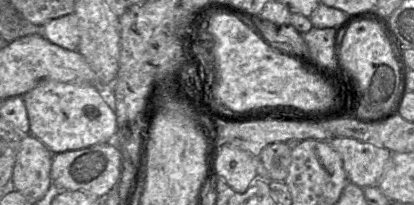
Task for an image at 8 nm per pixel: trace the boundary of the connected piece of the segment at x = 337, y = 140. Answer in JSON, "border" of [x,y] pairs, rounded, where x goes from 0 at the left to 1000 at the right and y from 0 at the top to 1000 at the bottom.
{"border":[[[804,668],[797,683],[773,683],[773,688],[792,693],[797,712],[821,751],[826,790],[829,790],[829,824],[836,844],[841,883],[853,898],[865,902],[872,917],[913,898],[915,878],[920,873],[920,863],[925,859],[930,839],[935,795],[947,761],[947,746],[932,722],[911,712],[901,698],[867,688],[855,673]]]}

